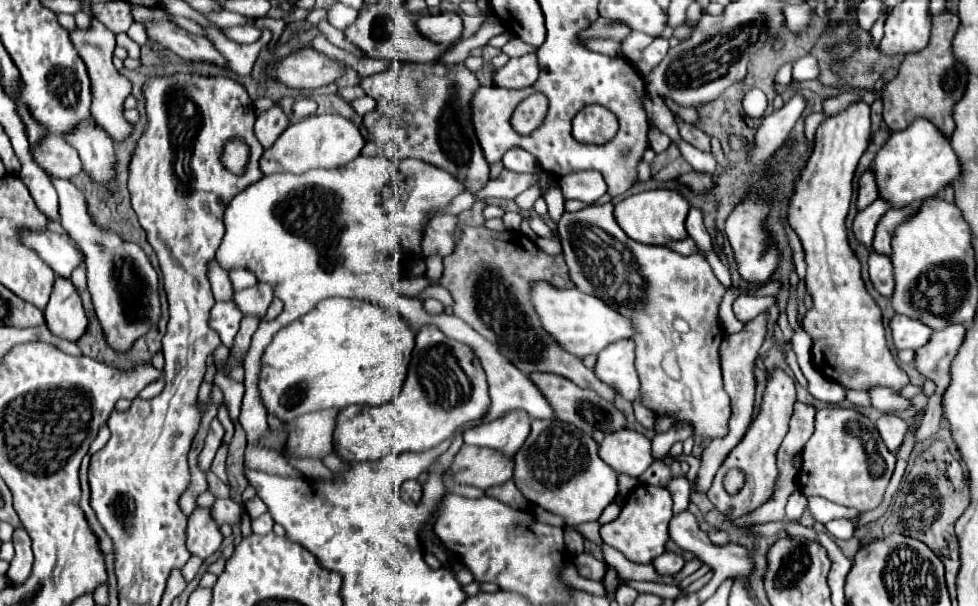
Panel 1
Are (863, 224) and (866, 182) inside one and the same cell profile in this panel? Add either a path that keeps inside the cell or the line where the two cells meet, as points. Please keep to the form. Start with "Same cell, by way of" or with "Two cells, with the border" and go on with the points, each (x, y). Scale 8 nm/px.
Two cells, with the border (858, 212), (862, 212), (862, 210), (865, 210), (868, 206), (870, 206), (872, 202), (875, 202), (879, 197)

